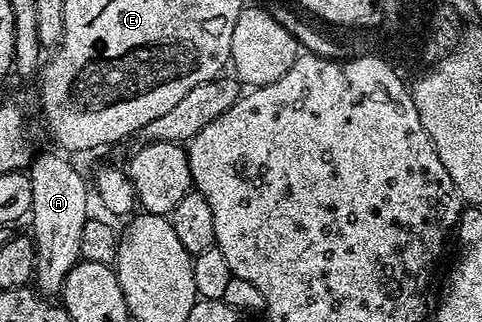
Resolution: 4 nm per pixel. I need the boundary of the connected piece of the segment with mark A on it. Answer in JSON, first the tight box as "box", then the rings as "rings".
{"box":[28,152,88,294],"rings":[[[61,152],[42,153],[33,158],[28,166],[28,176],[32,187],[32,203],[28,214],[28,222],[34,228],[32,240],[34,242],[34,276],[32,285],[39,294],[61,294],[62,284],[72,266],[77,265],[82,252],[80,251],[80,234],[84,231],[84,223],[88,219],[86,213],[86,189],[88,193],[88,181],[78,174],[78,169],[73,165],[69,156]]]}

